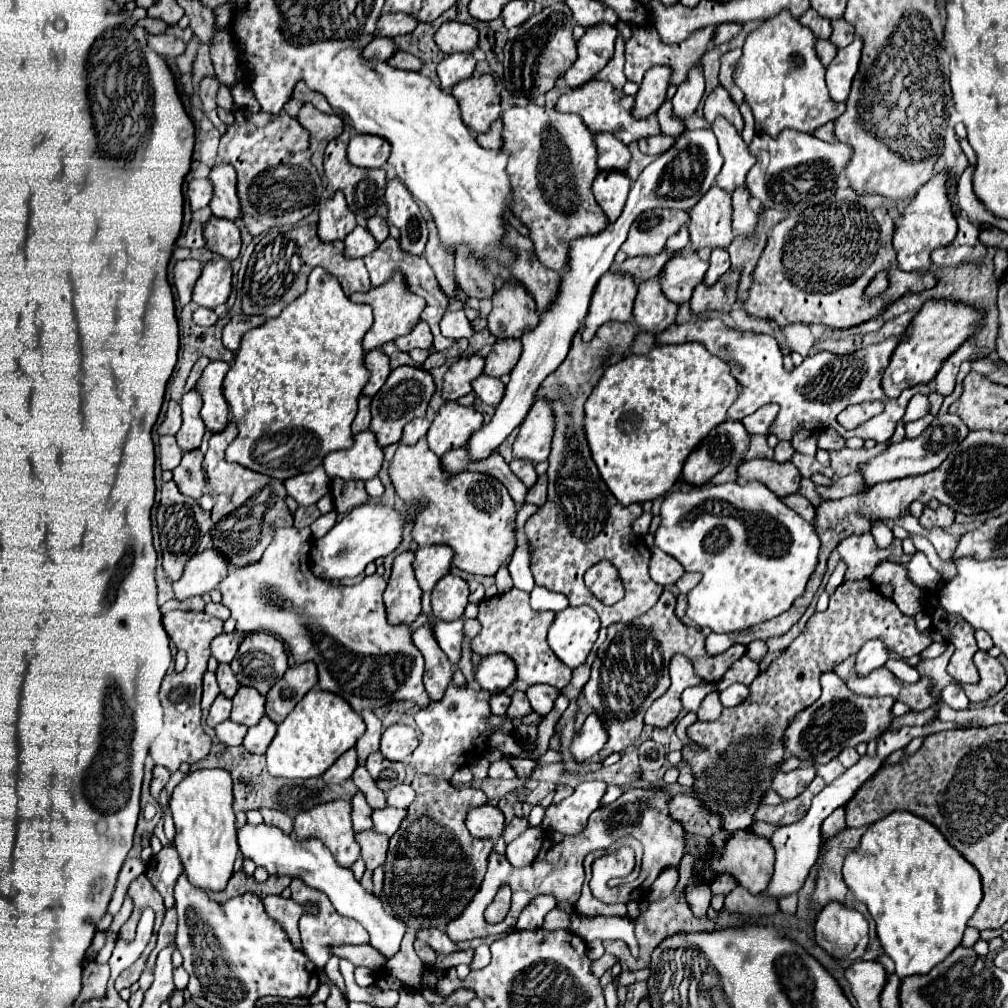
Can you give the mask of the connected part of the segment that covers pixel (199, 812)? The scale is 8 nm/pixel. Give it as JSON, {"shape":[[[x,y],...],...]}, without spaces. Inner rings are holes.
{"shape":[[[200,769],[186,775],[170,797],[170,813],[176,827],[174,847],[188,881],[204,891],[224,891],[238,855],[230,773],[224,769]]]}

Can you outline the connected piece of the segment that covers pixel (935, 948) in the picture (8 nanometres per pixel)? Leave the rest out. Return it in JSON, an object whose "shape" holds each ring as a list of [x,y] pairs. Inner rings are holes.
{"shape":[[[892,811],[890,815],[874,821],[864,831],[860,845],[846,855],[842,873],[848,889],[856,899],[866,903],[872,919],[876,921],[880,943],[894,959],[896,975],[900,979],[928,973],[934,965],[944,961],[944,957],[960,945],[966,921],[974,915],[982,901],[982,883],[976,869],[960,857],[960,853],[932,823],[908,811]]]}

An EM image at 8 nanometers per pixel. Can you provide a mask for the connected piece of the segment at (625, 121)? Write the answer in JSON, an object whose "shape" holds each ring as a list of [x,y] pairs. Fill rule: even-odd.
{"shape":[[[592,79],[588,83],[584,83],[582,87],[578,89],[572,89],[570,93],[564,93],[560,95],[560,99],[556,101],[556,109],[560,113],[576,113],[582,117],[584,125],[592,131],[592,133],[612,133],[616,135],[622,143],[632,143],[632,141],[638,141],[638,139],[644,139],[644,137],[652,137],[652,135],[660,135],[660,125],[658,125],[658,119],[656,119],[656,113],[652,113],[648,119],[634,119],[630,117],[630,107],[632,107],[634,99],[628,97],[626,93],[614,89],[612,85],[608,85],[606,81],[598,81],[598,79]]]}

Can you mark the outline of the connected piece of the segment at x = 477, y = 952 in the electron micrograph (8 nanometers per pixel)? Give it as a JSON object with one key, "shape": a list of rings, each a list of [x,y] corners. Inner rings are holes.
{"shape":[[[482,943],[480,947],[474,949],[474,961],[470,963],[471,970],[479,970],[489,964],[491,954],[489,951],[489,945]]]}

